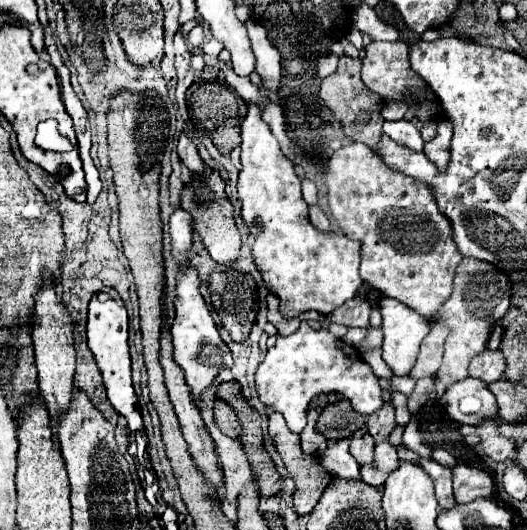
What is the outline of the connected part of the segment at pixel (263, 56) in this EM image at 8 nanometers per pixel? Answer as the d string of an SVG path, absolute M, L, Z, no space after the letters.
M248 20L246 30L252 42L252 52L256 56L256 72L262 76L264 86L276 90L282 78L281 54L266 38L266 28Z

